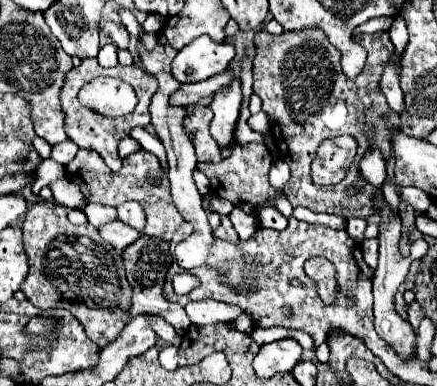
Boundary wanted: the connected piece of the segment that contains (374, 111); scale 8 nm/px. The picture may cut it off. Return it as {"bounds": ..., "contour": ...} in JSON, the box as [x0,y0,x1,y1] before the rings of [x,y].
{"bounds":[252,28,400,206],"contour":[[[318,28],[282,32],[280,36],[258,30],[254,36],[256,56],[252,90],[260,96],[262,110],[270,118],[280,158],[290,166],[292,176],[284,192],[292,206],[304,206],[304,178],[310,178],[308,168],[322,140],[352,134],[358,142],[358,158],[362,158],[370,146],[368,137],[374,129],[378,134],[376,146],[382,150],[384,158],[390,154],[390,134],[400,128],[400,114],[388,106],[380,90],[380,76],[394,52],[394,44],[388,32],[364,34],[364,40],[356,38],[356,42],[368,50],[368,62],[356,78],[348,78],[340,68],[340,52]]]}

